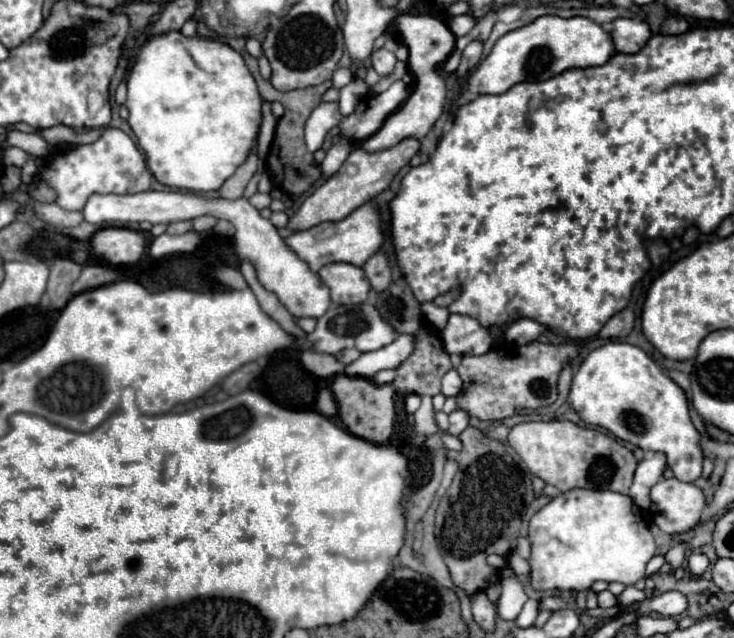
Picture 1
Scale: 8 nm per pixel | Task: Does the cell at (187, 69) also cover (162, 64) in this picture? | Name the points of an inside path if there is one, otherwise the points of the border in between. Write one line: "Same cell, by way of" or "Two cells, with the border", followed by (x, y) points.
Same cell, by way of (177, 61)

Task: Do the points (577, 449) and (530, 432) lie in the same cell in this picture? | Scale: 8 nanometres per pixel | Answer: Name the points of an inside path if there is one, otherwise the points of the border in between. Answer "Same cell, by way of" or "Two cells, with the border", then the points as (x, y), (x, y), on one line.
Same cell, by way of (552, 442)

